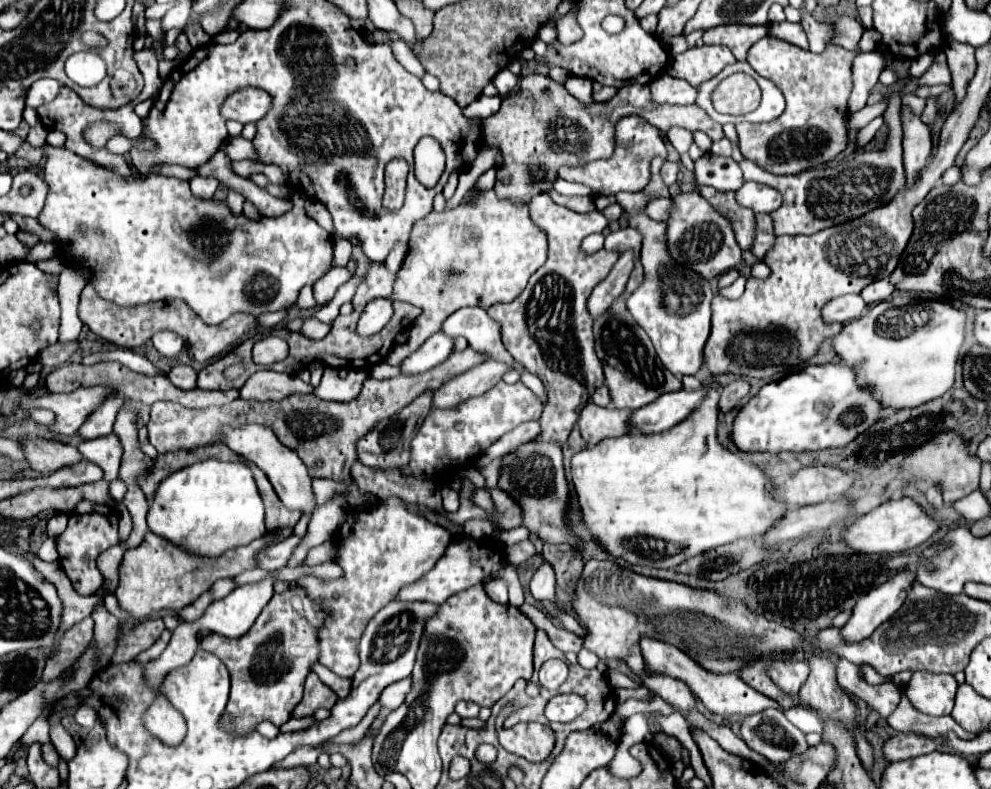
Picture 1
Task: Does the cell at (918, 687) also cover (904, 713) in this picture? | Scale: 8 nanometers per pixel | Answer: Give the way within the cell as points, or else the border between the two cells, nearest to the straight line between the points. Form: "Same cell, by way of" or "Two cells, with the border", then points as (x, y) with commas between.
Two cells, with the border (905, 685), (906, 695), (908, 696), (908, 699), (912, 702), (912, 705), (919, 712), (937, 718), (940, 718), (941, 716), (951, 716)

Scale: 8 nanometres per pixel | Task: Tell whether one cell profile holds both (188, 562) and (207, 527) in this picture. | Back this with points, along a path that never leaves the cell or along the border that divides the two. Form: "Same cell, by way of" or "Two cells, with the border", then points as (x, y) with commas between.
Two cells, with the border (158, 535), (174, 542), (178, 547), (182, 547), (186, 551), (191, 551), (201, 556), (220, 556), (223, 552), (228, 551), (228, 549), (242, 546)

